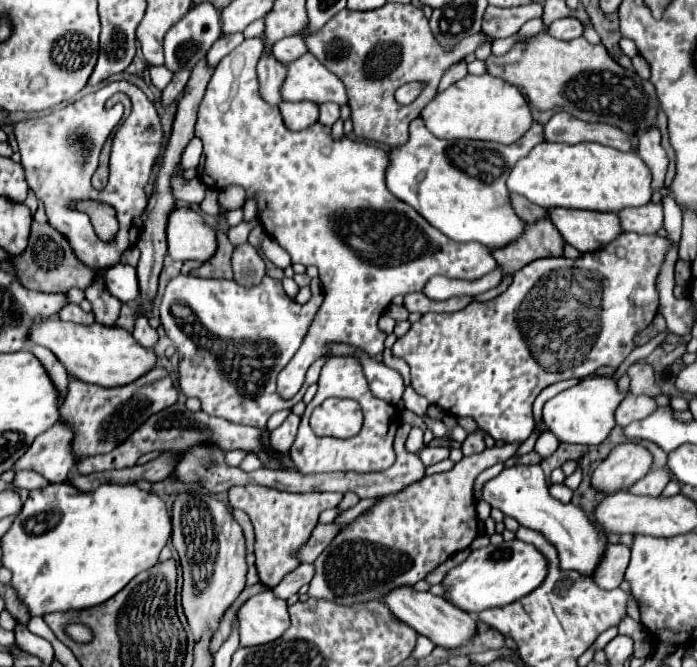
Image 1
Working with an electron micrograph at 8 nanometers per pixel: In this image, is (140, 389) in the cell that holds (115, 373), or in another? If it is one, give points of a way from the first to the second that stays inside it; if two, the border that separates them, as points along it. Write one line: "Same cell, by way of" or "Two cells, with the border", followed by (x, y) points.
Two cells, with the border (90, 384), (103, 386), (103, 388), (124, 386), (125, 384), (135, 382), (136, 379), (141, 378), (141, 376), (144, 376), (156, 367)

